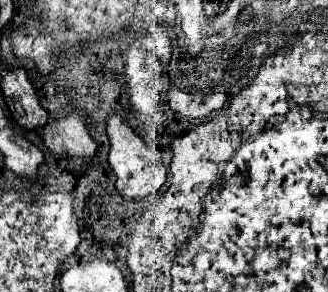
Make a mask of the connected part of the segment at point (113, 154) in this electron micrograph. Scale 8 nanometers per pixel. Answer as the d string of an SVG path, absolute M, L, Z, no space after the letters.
M112 115L108 121L108 137L110 137L110 155L108 161L116 173L116 189L122 197L128 199L144 199L152 193L158 193L166 181L166 167L160 157L152 157L150 147L128 127L122 123L120 115Z

